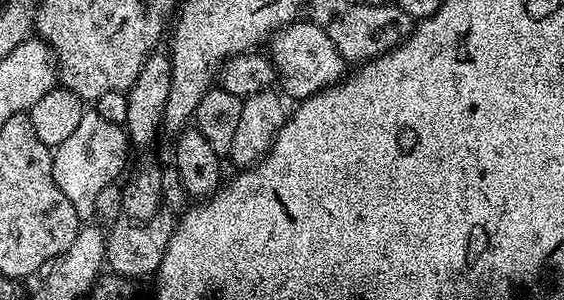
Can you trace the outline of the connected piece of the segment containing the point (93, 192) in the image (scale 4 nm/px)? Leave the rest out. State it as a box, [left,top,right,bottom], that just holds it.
[53,112,129,220]

